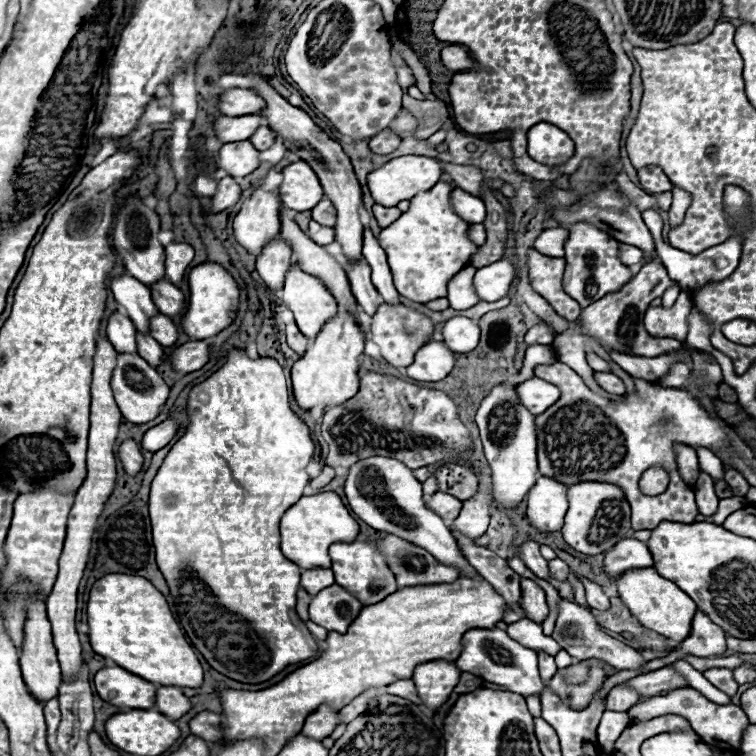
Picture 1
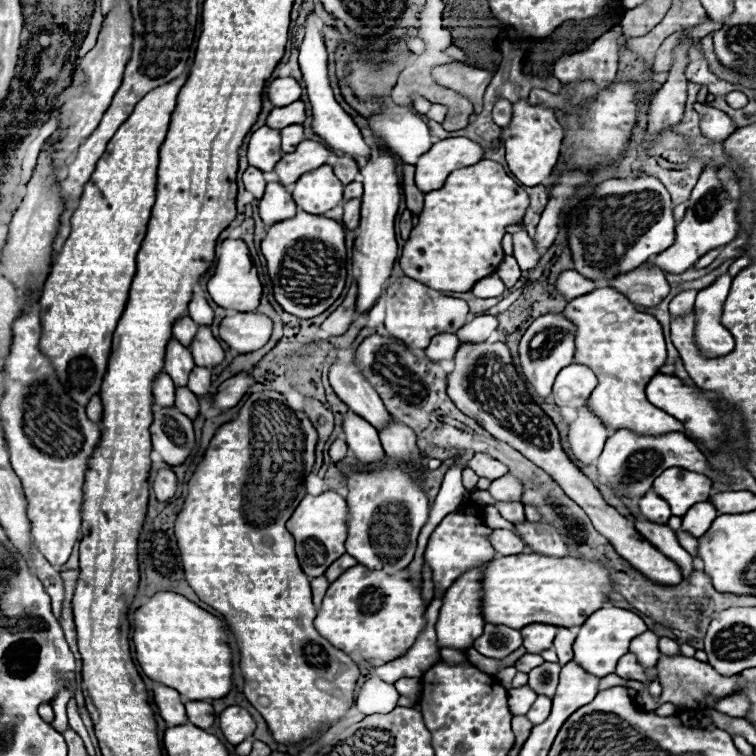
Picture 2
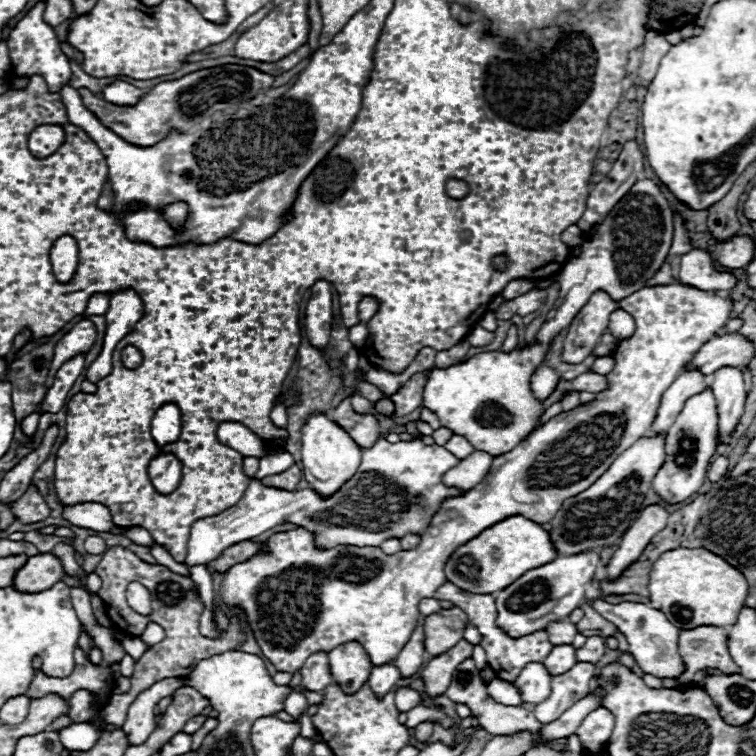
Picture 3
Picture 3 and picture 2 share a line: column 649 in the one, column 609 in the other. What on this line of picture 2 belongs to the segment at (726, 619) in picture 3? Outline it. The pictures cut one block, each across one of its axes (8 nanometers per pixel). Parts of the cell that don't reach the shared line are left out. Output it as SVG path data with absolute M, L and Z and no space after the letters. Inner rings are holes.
M512 554L494 558L482 574L482 618L486 624L504 624L508 628L524 628L524 624L564 624L580 626L586 616L596 612L596 608L606 606L608 592L612 584L608 584L608 572L600 564L592 564L578 558L548 558L540 554Z

